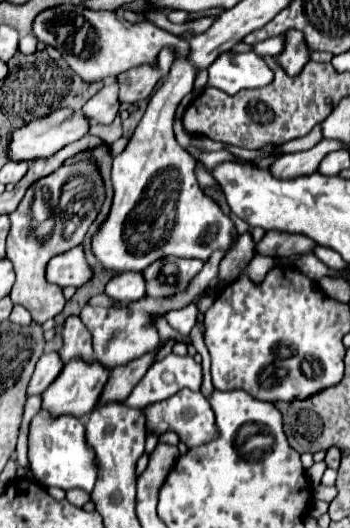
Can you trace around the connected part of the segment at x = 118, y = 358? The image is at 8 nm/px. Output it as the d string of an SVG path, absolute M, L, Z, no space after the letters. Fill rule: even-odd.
M213 252L213 256L209 256L209 260L203 264L201 272L193 278L193 284L189 284L189 288L185 288L185 296L173 296L173 300L153 300L151 296L143 296L137 302L129 302L123 308L97 308L97 306L85 306L81 312L81 322L89 328L91 336L93 336L93 350L95 350L95 358L107 366L107 368L115 368L121 364L127 364L129 360L135 360L139 356L143 356L145 352L151 352L157 342L159 342L159 334L157 334L157 326L155 326L155 318L157 316L165 316L171 310L181 310L185 306L189 306L201 292L205 292L213 280L219 274L219 262L225 258L227 252Z

